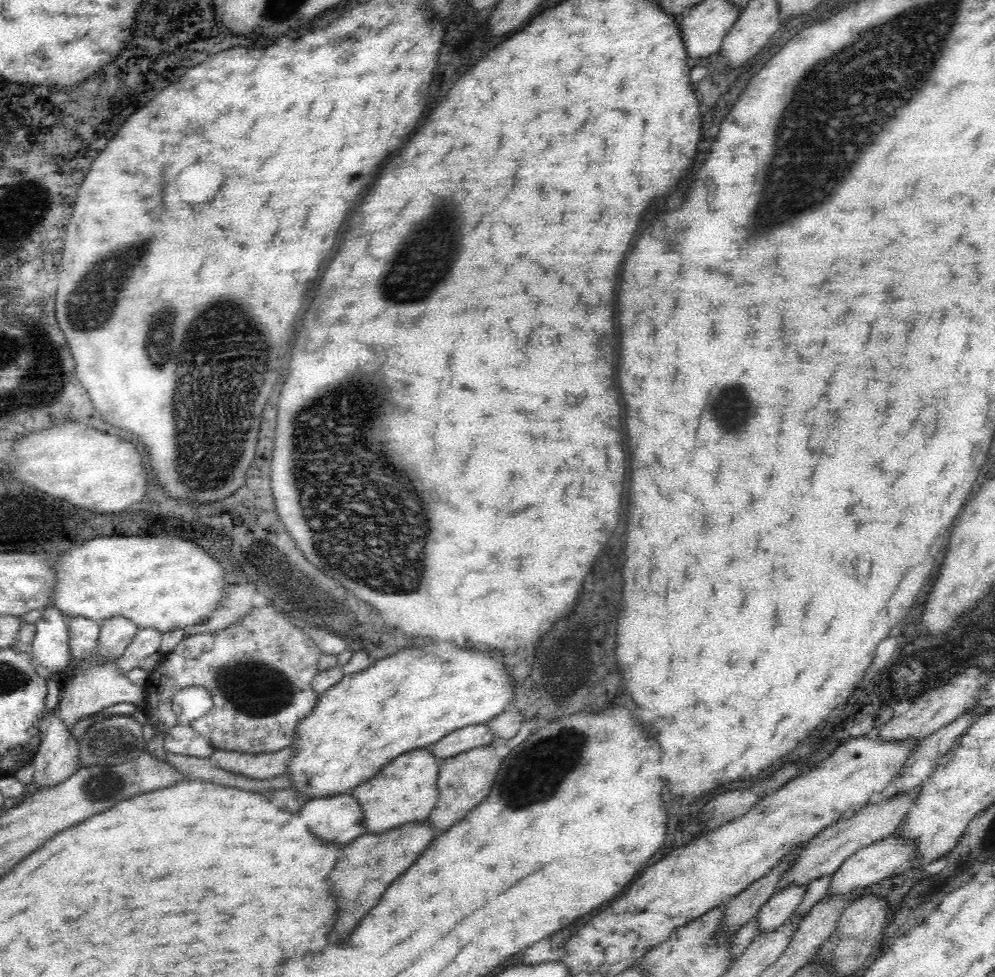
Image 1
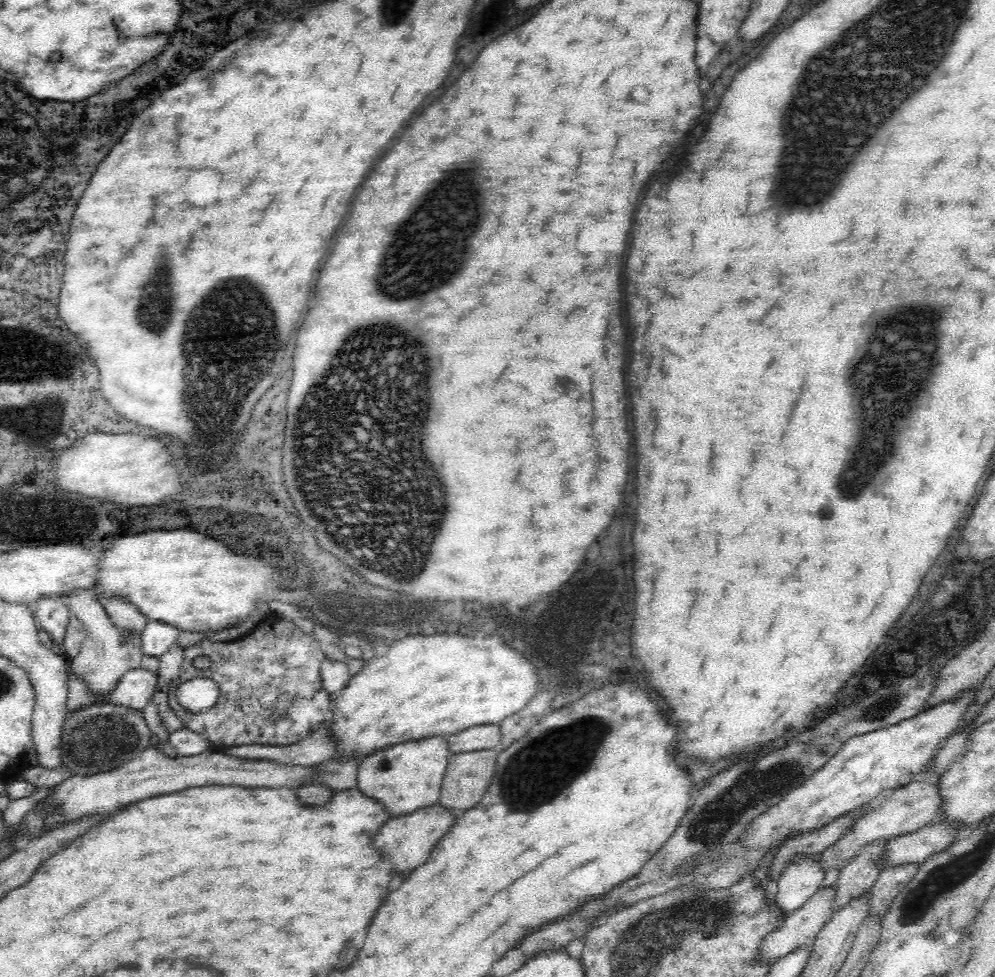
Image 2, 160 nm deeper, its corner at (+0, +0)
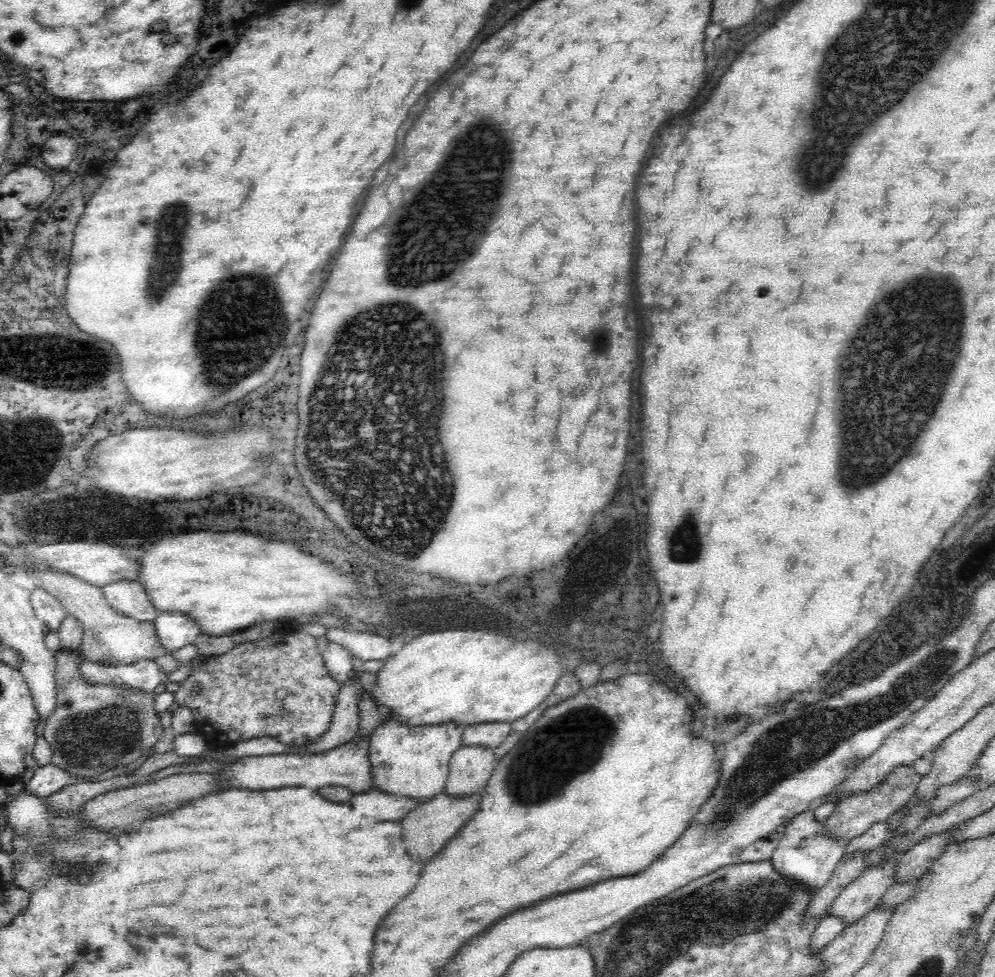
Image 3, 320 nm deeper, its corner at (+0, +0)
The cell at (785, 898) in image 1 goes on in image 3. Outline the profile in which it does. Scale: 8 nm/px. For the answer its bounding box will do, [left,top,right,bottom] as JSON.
[770,810,850,888]

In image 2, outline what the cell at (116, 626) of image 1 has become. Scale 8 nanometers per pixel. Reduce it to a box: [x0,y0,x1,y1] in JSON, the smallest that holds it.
[103,597,149,633]

